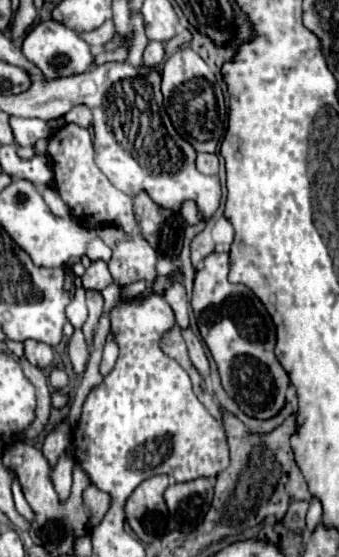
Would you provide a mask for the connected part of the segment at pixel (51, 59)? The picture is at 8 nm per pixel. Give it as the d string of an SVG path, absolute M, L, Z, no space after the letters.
M55 20L39 22L23 40L23 54L29 62L33 62L45 78L63 78L63 76L73 76L89 70L89 66L95 62L89 44L77 36L77 32L65 28L63 24Z

